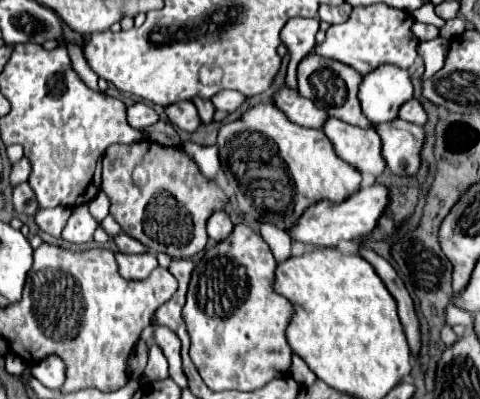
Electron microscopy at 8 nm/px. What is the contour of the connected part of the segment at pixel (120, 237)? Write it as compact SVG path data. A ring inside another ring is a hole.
M116 234L114 236L114 242L118 244L120 252L126 252L126 254L138 254L138 252L146 252L146 248L142 244L138 244L134 238L130 238L128 234Z

